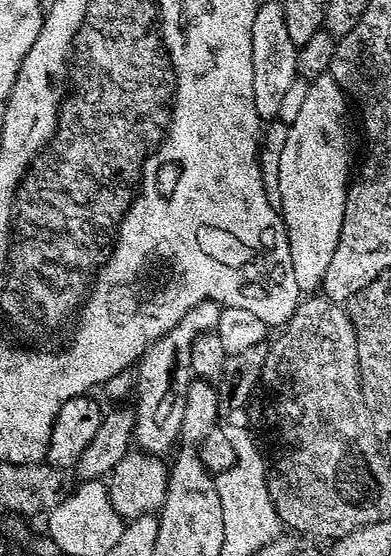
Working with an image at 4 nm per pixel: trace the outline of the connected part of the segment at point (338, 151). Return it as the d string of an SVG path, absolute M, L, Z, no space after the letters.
M328 74L309 81L300 114L288 125L284 154L280 154L280 198L277 207L282 213L282 221L286 227L286 237L292 254L292 274L296 274L296 286L302 294L314 294L321 289L324 274L332 263L332 254L336 254L336 242L340 242L346 189L352 179L350 132L346 129L346 104L348 105L346 93Z

